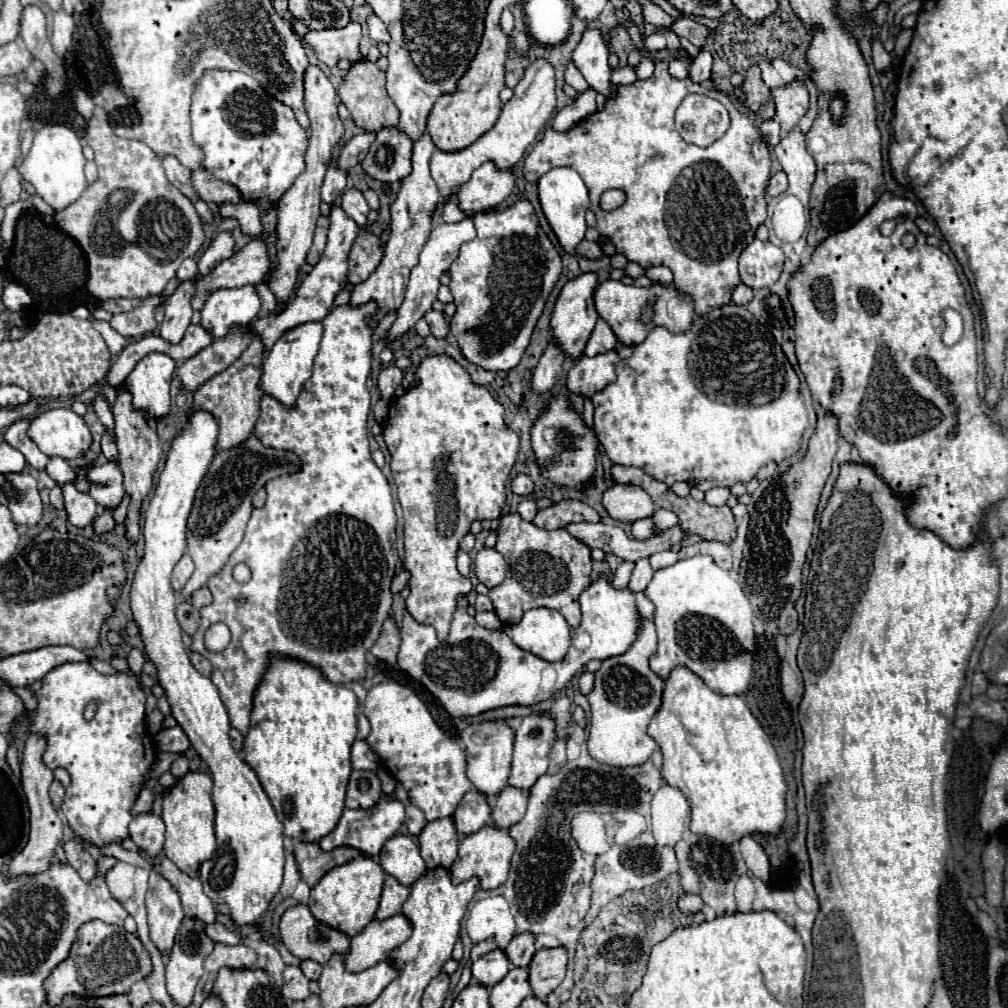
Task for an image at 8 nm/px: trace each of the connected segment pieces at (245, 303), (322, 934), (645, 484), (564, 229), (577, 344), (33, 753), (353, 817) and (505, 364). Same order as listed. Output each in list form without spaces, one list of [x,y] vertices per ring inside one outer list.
[[[245,285],[239,289],[217,289],[207,297],[201,309],[201,325],[209,329],[213,337],[223,337],[231,325],[251,323],[259,309],[261,299],[255,285]]]
[[[299,903],[295,907],[289,907],[281,915],[281,919],[279,919],[279,935],[281,935],[283,945],[289,949],[289,953],[293,953],[299,959],[317,961],[321,965],[327,963],[333,953],[347,953],[349,951],[349,943],[351,943],[351,939],[345,933],[341,933],[341,931],[337,931],[337,929],[333,929],[333,927],[317,921],[311,915],[309,907],[303,905],[303,903]]]
[[[613,465],[613,467],[611,467],[611,475],[613,475],[615,483],[631,483],[631,485],[637,485],[637,487],[645,489],[645,491],[651,495],[651,499],[653,499],[653,503],[655,503],[657,507],[671,509],[673,513],[677,513],[681,527],[683,527],[689,535],[701,535],[701,537],[705,537],[707,541],[723,541],[723,543],[727,543],[729,539],[735,537],[737,525],[735,525],[735,517],[733,517],[733,513],[731,513],[731,509],[729,509],[727,505],[723,505],[723,507],[711,507],[711,505],[707,505],[705,501],[695,501],[693,497],[677,497],[665,483],[655,481],[653,477],[649,477],[647,473],[643,473],[639,467]]]
[[[555,167],[539,179],[539,201],[541,201],[547,221],[549,221],[551,229],[555,231],[563,249],[567,253],[575,253],[575,249],[577,249],[579,241],[585,237],[585,229],[587,229],[585,213],[589,207],[589,193],[587,193],[583,179],[577,175],[577,171],[573,171],[569,167]]]
[[[581,273],[575,279],[567,281],[557,297],[555,311],[551,317],[551,331],[553,331],[553,339],[559,343],[559,347],[565,351],[567,357],[579,357],[583,353],[585,343],[599,319],[595,311],[595,301],[593,301],[593,293],[597,285],[599,285],[597,273]]]
[[[29,735],[27,743],[25,743],[25,751],[23,751],[23,759],[21,759],[21,783],[23,783],[23,791],[29,803],[29,811],[31,811],[31,833],[29,833],[29,841],[23,847],[21,853],[17,853],[9,865],[9,873],[17,875],[17,873],[41,873],[47,871],[49,863],[53,861],[55,855],[55,847],[63,843],[63,819],[61,815],[53,809],[51,799],[49,799],[49,785],[53,783],[53,771],[47,769],[41,761],[41,755],[45,751],[45,741],[39,735]]]
[[[383,793],[375,807],[369,807],[369,809],[345,809],[339,823],[337,823],[337,827],[329,835],[321,837],[319,845],[321,845],[323,851],[331,851],[331,849],[335,849],[339,845],[349,845],[349,847],[355,847],[355,849],[363,851],[365,855],[377,855],[381,851],[383,843],[399,831],[403,821],[405,821],[403,803],[397,801],[395,797]]]
[[[517,201],[503,211],[475,213],[473,221],[477,237],[461,247],[459,257],[449,267],[449,289],[457,305],[451,331],[471,363],[489,371],[507,371],[519,363],[529,345],[533,327],[561,275],[561,257],[539,227],[529,201]]]

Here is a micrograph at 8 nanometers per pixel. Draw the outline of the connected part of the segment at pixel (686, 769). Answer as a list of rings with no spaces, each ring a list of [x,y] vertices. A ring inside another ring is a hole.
[[[675,667],[665,681],[663,705],[649,725],[649,735],[663,751],[661,775],[671,785],[683,791],[691,805],[691,831],[717,839],[719,843],[735,843],[745,835],[767,833],[777,835],[785,821],[785,779],[771,739],[751,715],[745,701],[737,695],[727,697],[711,691],[687,667]]]

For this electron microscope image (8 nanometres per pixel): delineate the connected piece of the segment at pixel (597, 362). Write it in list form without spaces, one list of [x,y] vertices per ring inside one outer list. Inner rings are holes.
[[[607,351],[595,357],[581,355],[567,377],[567,385],[573,393],[591,397],[615,379],[615,363],[619,363],[617,351]]]

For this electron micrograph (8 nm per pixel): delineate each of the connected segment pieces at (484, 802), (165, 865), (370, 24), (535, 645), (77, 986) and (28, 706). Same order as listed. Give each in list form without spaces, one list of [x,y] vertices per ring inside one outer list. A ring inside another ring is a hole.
[[[471,789],[461,799],[457,811],[453,813],[453,821],[461,835],[469,835],[479,831],[487,821],[491,821],[491,805],[489,797],[477,789]]]
[[[169,859],[161,861],[161,875],[167,877],[179,891],[181,895],[181,903],[187,915],[195,915],[207,923],[213,923],[217,917],[217,911],[213,907],[213,901],[203,893],[201,887],[201,879],[199,877],[189,877],[185,875],[181,869],[177,869],[177,865]]]
[[[371,13],[371,15],[367,17],[367,31],[369,31],[369,37],[371,37],[375,43],[381,43],[381,41],[387,43],[387,41],[391,39],[385,23],[383,23],[375,13]]]
[[[545,607],[525,611],[525,615],[521,617],[519,623],[515,623],[513,627],[505,627],[505,633],[513,639],[513,643],[517,643],[517,647],[521,647],[525,651],[533,651],[533,655],[537,655],[545,661],[561,661],[571,643],[571,633],[569,633],[569,625],[567,625],[565,617],[559,611],[545,609]]]
[[[93,919],[85,923],[77,931],[77,935],[79,937],[71,947],[69,957],[57,969],[53,969],[53,973],[45,981],[49,1005],[61,1003],[61,999],[69,993],[75,993],[81,997],[129,993],[133,983],[151,975],[153,971],[151,955],[147,953],[147,949],[143,947],[143,943],[139,941],[135,933],[127,933],[123,927]]]
[[[15,687],[14,691],[21,698],[24,703],[25,709],[28,712],[35,709],[35,707],[37,706],[37,699],[35,699],[35,695],[33,692],[25,687]]]

